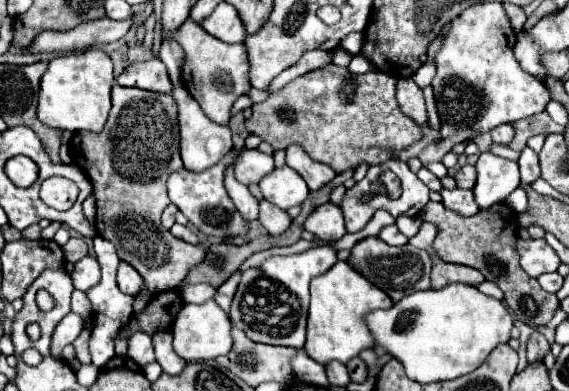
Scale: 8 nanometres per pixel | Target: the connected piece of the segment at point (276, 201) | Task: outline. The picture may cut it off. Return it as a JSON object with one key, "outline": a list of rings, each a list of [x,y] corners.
{"outline":[[[283,165],[281,169],[273,169],[273,173],[265,175],[259,181],[259,189],[263,193],[263,199],[267,199],[283,211],[287,211],[293,205],[301,205],[309,195],[303,177],[287,165]]]}

